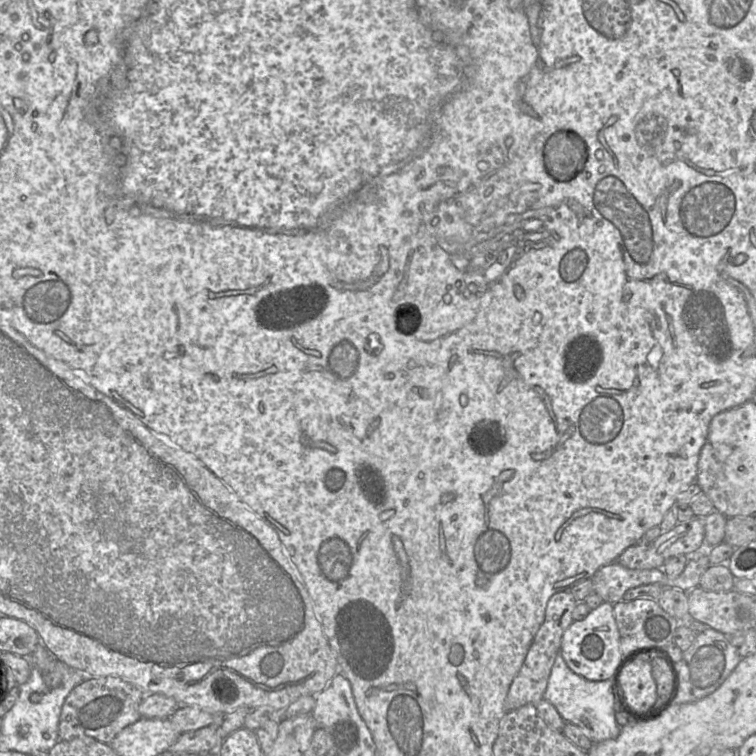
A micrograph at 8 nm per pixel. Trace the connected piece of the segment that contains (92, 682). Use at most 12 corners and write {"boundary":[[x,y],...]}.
{"boundary":[[115,676],[67,696],[59,740],[112,740],[142,716],[145,695]]}

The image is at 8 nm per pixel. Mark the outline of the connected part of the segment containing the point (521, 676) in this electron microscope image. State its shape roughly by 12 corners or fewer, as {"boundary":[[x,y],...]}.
{"boundary":[[549,598],[504,701],[506,711],[536,704],[547,687],[577,602]]}

